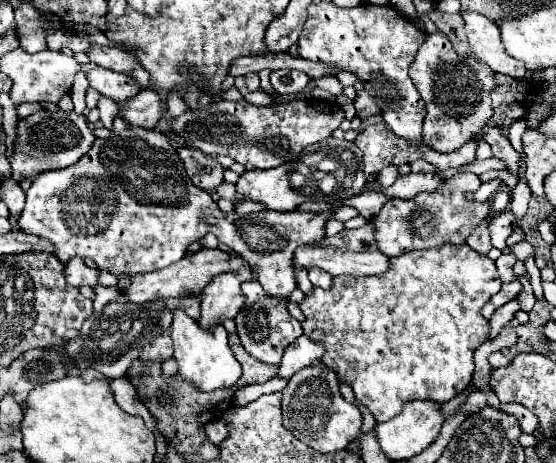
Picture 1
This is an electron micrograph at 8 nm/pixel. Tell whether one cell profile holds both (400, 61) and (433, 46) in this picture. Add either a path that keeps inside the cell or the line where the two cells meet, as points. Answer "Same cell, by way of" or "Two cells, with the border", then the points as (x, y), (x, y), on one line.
Two cells, with the border (426, 34), (424, 43), (420, 45), (416, 57), (414, 57), (414, 61), (410, 65), (409, 76), (416, 89), (420, 92), (427, 109)

